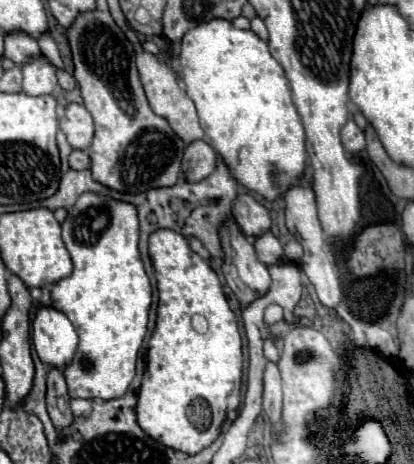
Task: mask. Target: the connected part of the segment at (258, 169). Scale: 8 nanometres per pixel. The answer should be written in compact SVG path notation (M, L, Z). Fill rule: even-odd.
M212 19L188 31L180 45L182 49L178 55L178 71L186 85L188 97L196 105L200 125L208 137L206 141L226 161L238 183L264 195L270 201L282 197L306 169L306 147L302 119L292 101L288 79L280 63L270 55L268 41L260 39L252 29L236 29L228 19Z

